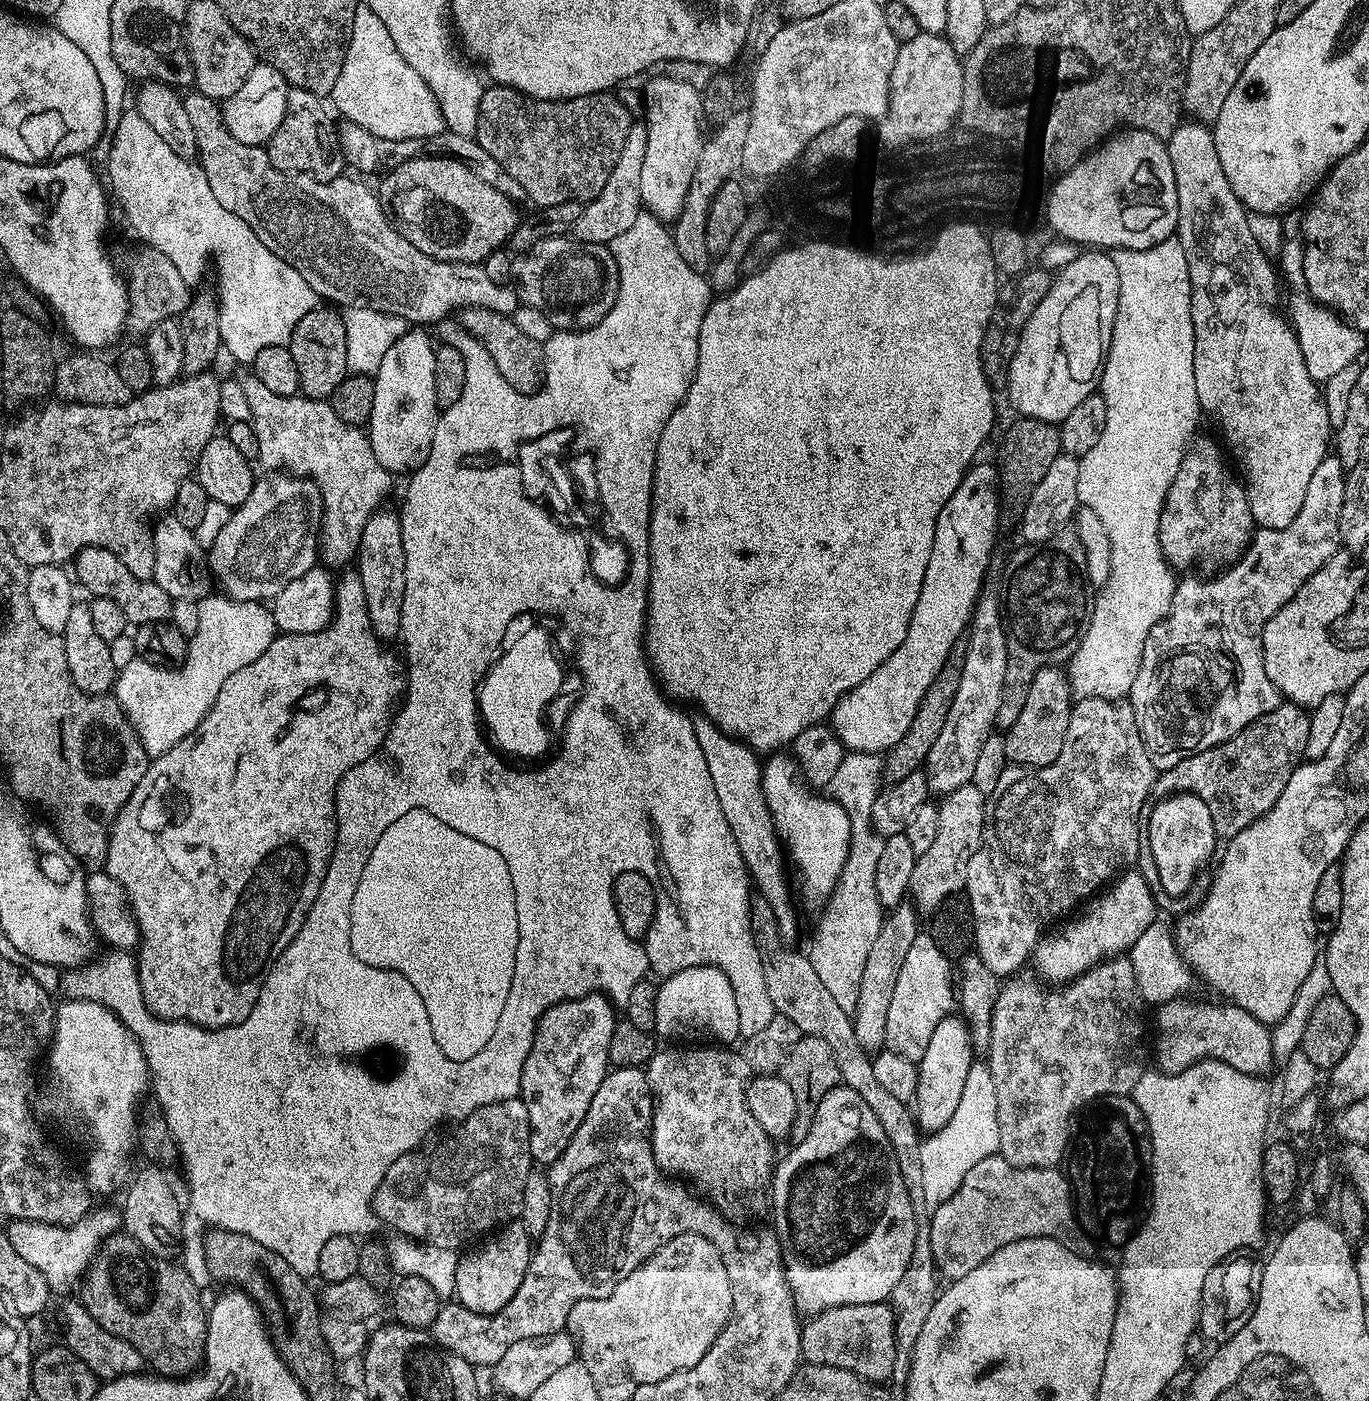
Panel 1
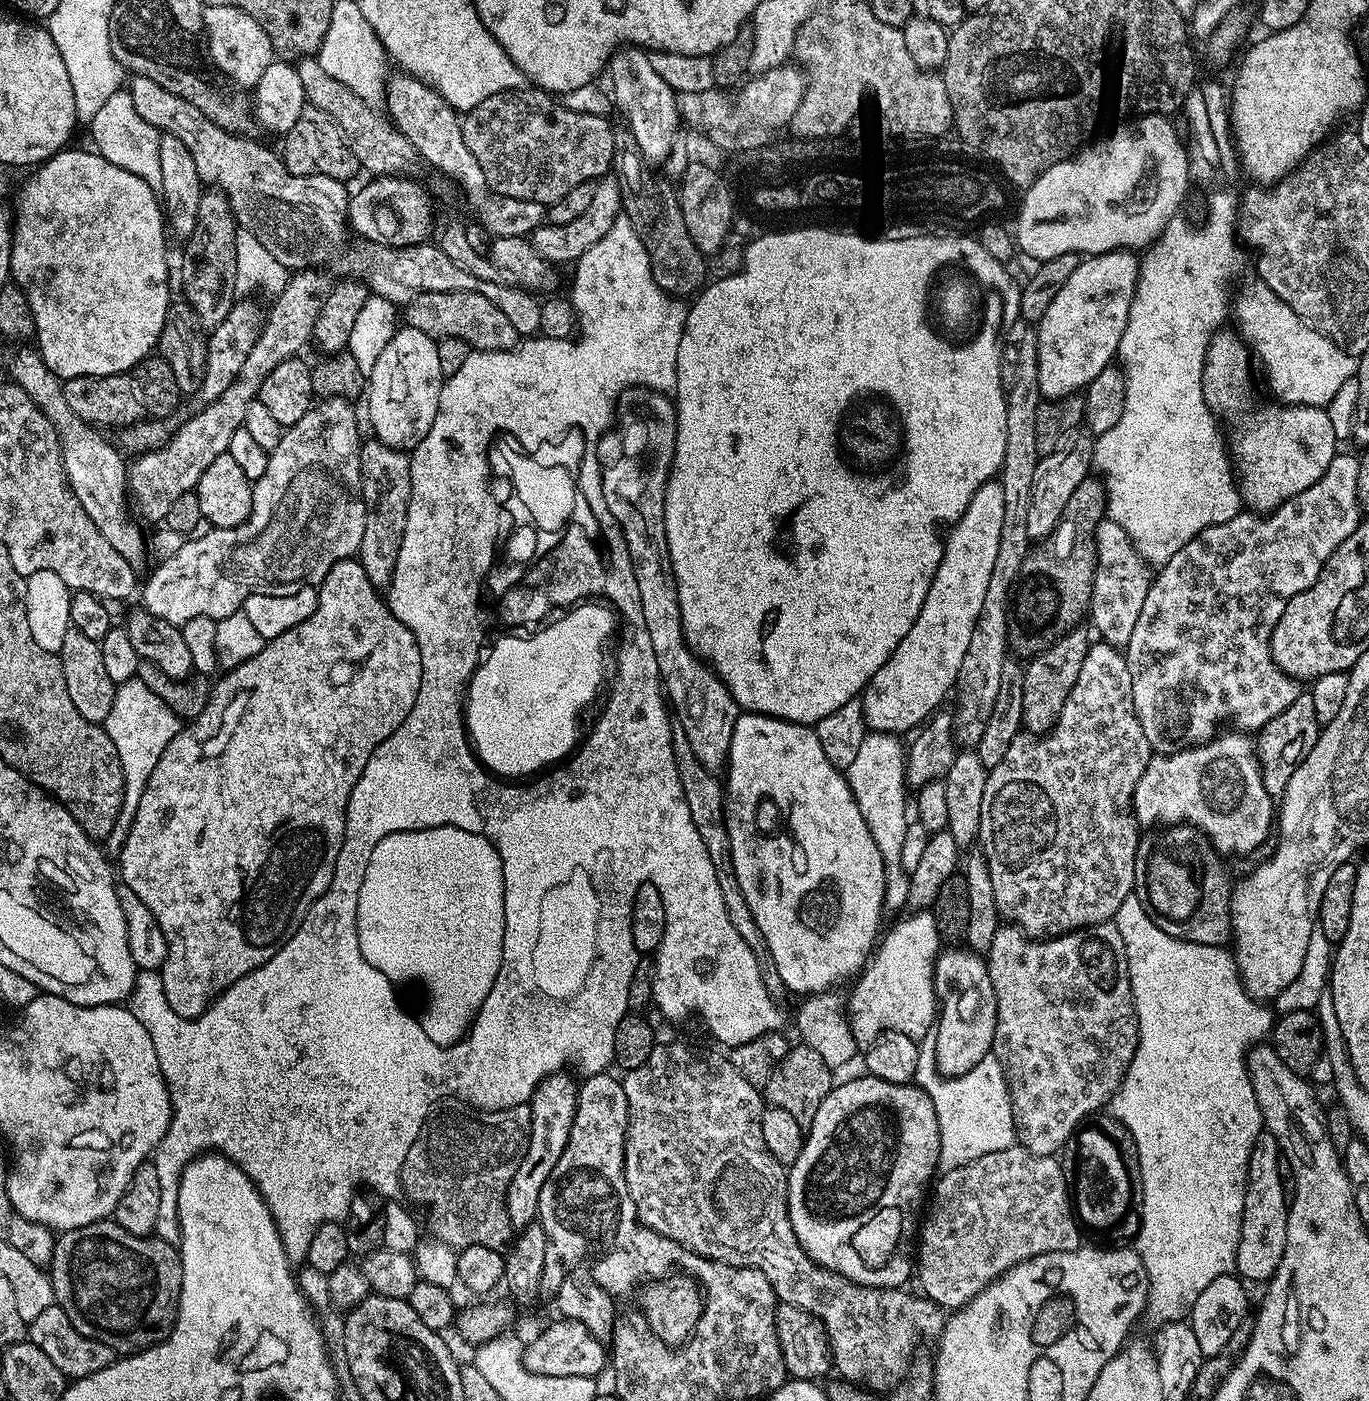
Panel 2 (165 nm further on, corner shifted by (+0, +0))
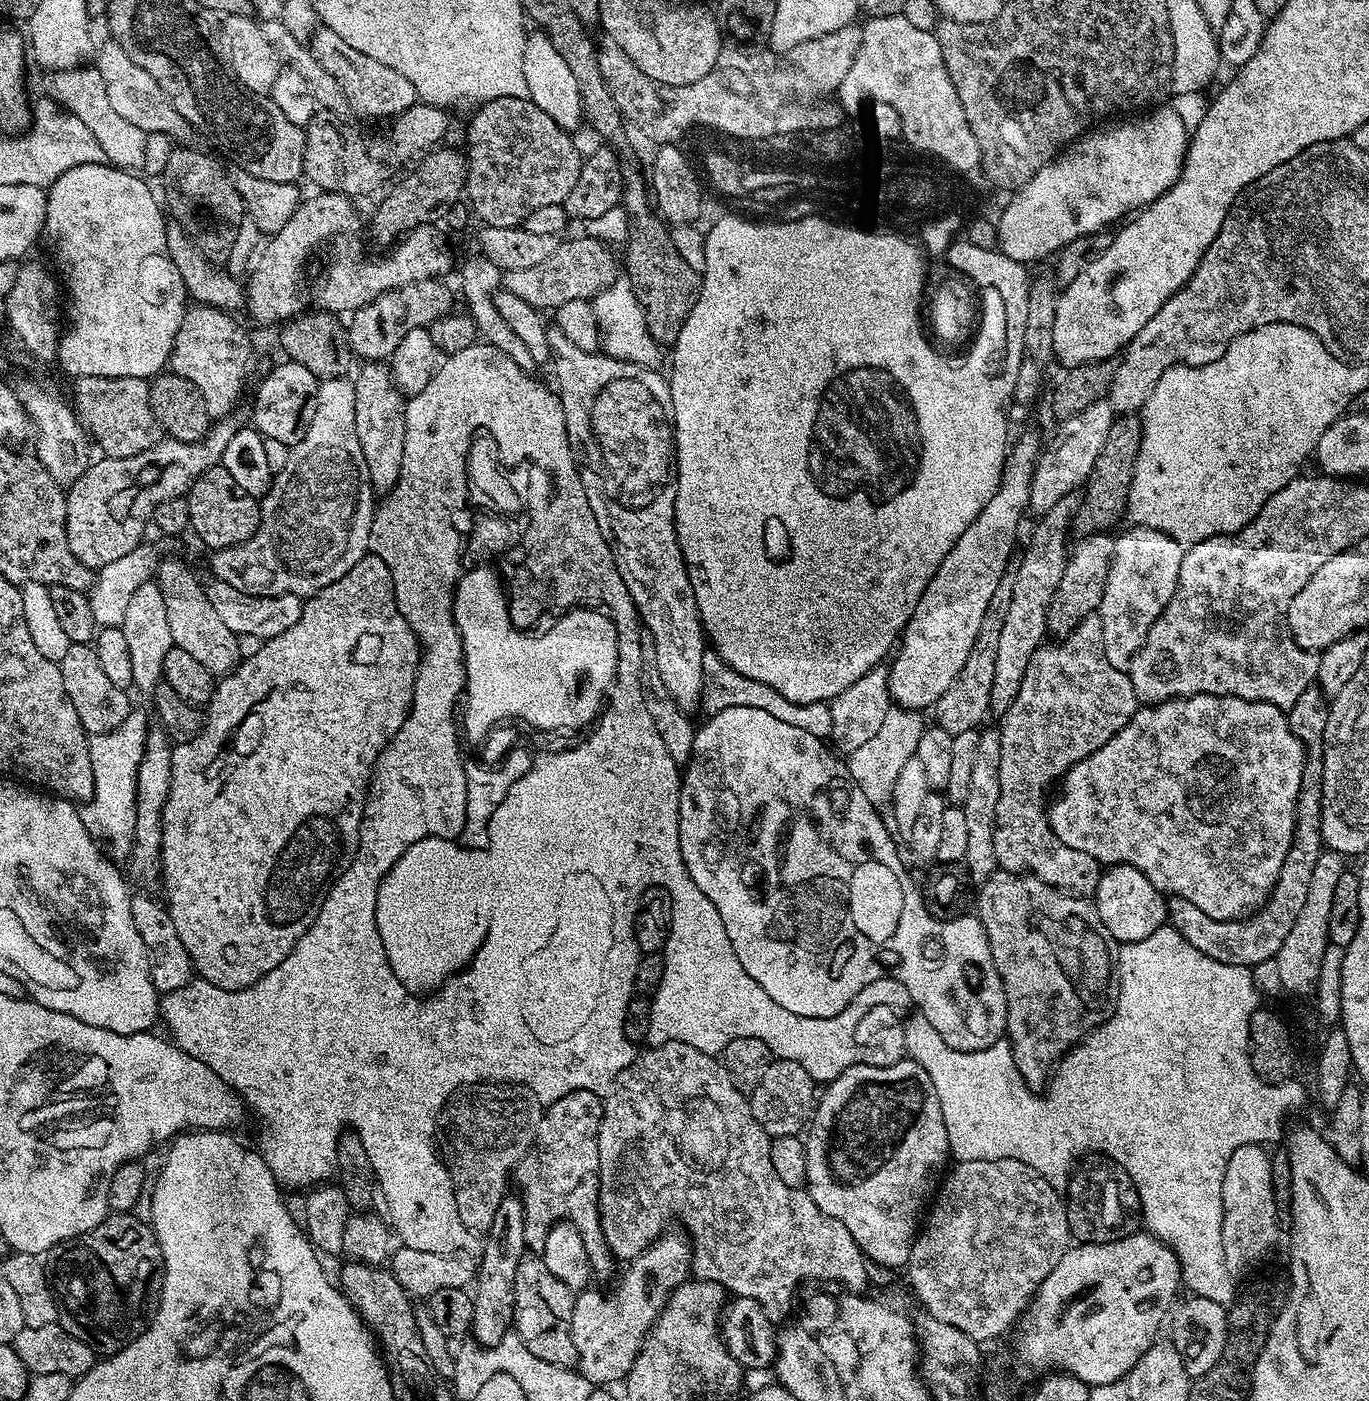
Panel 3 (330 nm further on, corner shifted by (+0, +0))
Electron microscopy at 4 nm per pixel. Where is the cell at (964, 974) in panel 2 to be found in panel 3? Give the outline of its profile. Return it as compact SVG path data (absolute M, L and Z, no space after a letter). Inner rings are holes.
M731 706L730 709L722 710L716 715L709 715L706 721L708 721L708 725L704 729L702 727L699 729L692 743L692 759L683 765L682 768L680 782L680 851L678 860L684 863L684 868L688 871L689 876L687 879L690 883L698 886L698 890L702 890L702 894L706 894L706 898L710 898L710 902L714 902L714 907L718 909L718 915L722 917L722 926L726 926L726 934L730 937L730 944L734 946L734 952L738 954L738 960L742 962L742 968L746 970L746 974L750 974L750 978L754 978L754 982L758 982L762 986L762 990L766 990L766 994L770 994L770 998L774 998L774 1002L778 1002L778 1006L782 1006L785 1010L790 1010L790 1014L798 1014L802 1018L830 1018L834 1014L842 1014L842 1010L846 1010L846 1006L850 1006L850 1002L856 1000L856 995L864 987L870 986L870 982L878 982L881 978L882 970L886 970L887 975L894 977L898 982L902 982L902 986L906 986L906 994L909 1001L913 1005L916 1003L920 1007L917 1008L919 1015L924 1016L926 1022L930 1022L930 1026L934 1026L934 1030L938 1030L938 1034L942 1034L946 1046L950 1046L954 1050L973 1052L974 1050L986 1050L990 1045L999 1042L1008 1027L1006 994L1002 986L1002 978L998 978L998 970L994 966L994 958L990 954L990 942L986 938L986 930L982 926L982 922L972 914L959 916L953 920L940 920L930 914L930 910L924 905L924 898L917 881L915 884L908 877L908 872L904 869L903 862L900 861L900 852L896 849L897 841L894 836L888 832L880 814L874 810L874 806L870 806L870 801L866 799L866 794L862 794L862 789L858 786L858 782L848 780L847 763L827 743L815 742L816 737L812 734L806 734L806 730L802 730L801 727L790 726L789 723L779 720L772 720L772 716L764 716L764 712L752 712L752 708L746 706Z

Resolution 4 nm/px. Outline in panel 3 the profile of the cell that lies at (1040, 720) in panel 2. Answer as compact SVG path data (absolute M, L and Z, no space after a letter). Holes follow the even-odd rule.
M1101 534L1081 539L1079 543L1077 548L1075 545L1071 549L1065 573L1049 606L1047 631L1056 638L1068 636L1088 616L1099 613L1102 594L1106 594L1106 578L1114 558L1115 539L1111 535Z

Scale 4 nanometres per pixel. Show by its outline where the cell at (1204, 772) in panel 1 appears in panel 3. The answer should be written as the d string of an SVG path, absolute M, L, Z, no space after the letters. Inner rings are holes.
M1319 686L1302 690L1298 702L1287 709L1290 730L1298 742L1304 747L1304 769L1302 770L1302 786L1298 790L1296 803L1296 825L1292 839L1292 852L1295 855L1308 856L1306 860L1289 858L1278 874L1278 882L1271 896L1260 905L1259 909L1247 918L1238 920L1215 920L1206 914L1198 914L1198 946L1194 950L1202 950L1210 958L1218 962L1226 962L1230 966L1246 966L1253 969L1256 964L1275 959L1282 942L1286 942L1286 934L1290 934L1298 914L1302 914L1302 906L1306 903L1306 891L1310 886L1310 878L1314 874L1314 859L1324 848L1322 838L1322 774L1324 773L1324 739L1326 738L1326 722L1328 721L1329 697Z

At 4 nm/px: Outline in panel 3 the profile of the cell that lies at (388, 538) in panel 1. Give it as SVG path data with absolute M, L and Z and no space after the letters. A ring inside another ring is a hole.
M364 362L359 368L352 380L354 430L358 434L358 446L362 446L362 458L366 458L366 470L373 489L377 493L387 494L396 485L402 468L402 446L406 440L406 397L392 383L392 370L387 363Z

